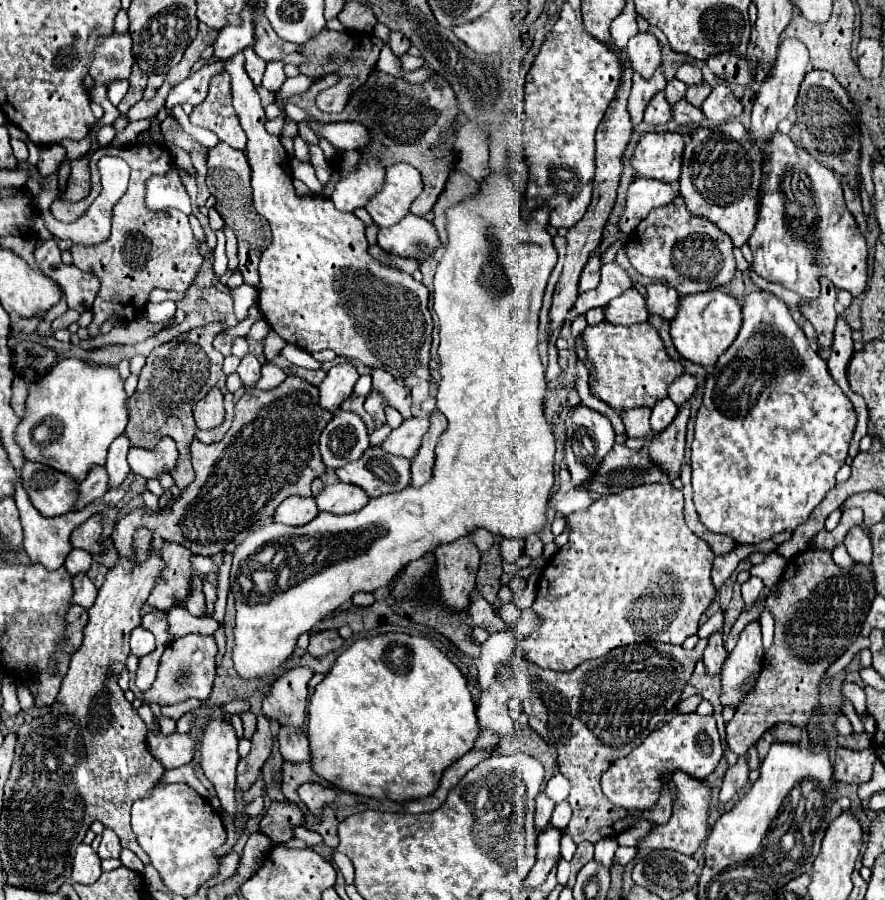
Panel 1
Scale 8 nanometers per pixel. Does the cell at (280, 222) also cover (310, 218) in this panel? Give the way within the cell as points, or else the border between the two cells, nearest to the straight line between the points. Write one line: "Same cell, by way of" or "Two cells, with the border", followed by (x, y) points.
Same cell, by way of (295, 218)

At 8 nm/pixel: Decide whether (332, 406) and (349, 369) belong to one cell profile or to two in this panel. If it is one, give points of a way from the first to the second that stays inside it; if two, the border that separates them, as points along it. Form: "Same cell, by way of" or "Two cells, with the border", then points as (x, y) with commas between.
Same cell, by way of (339, 387)

